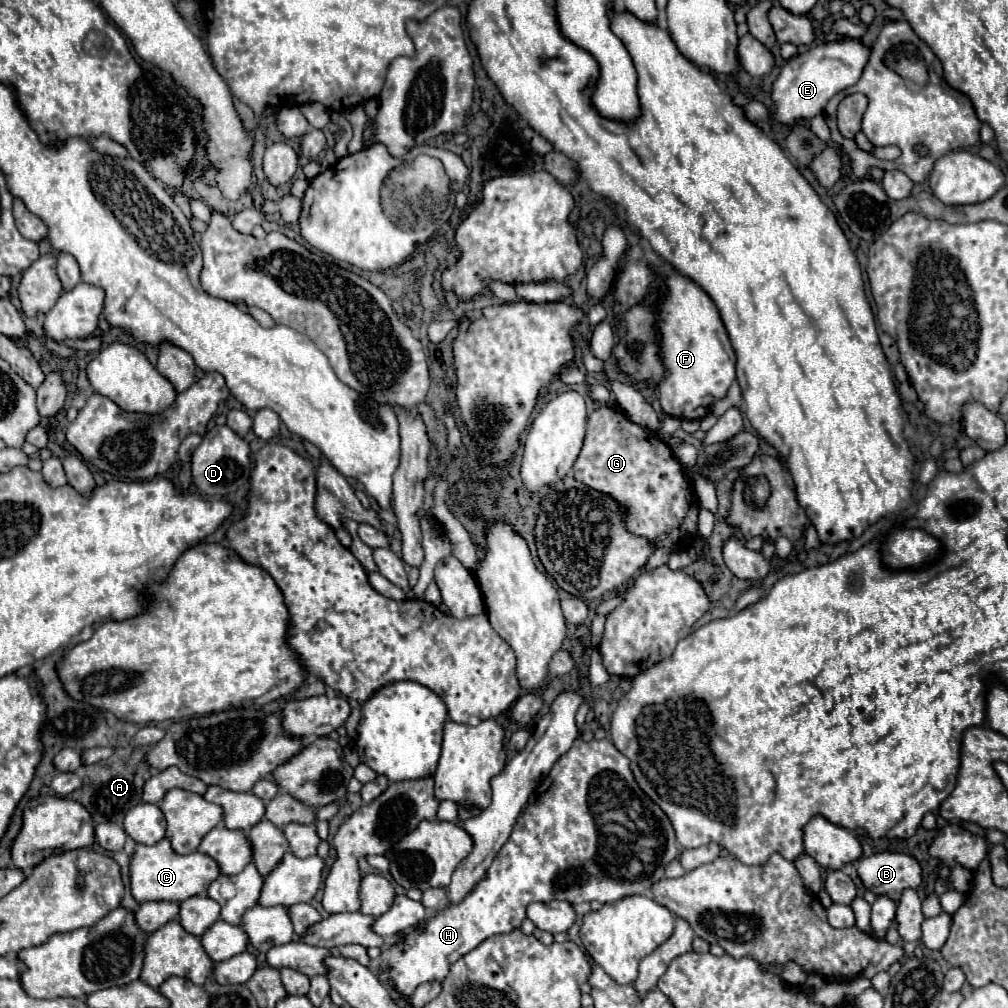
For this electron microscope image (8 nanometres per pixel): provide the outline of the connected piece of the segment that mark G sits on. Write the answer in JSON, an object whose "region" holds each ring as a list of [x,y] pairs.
{"region":[[[601,406],[589,416],[585,442],[573,472],[577,480],[613,496],[627,508],[629,532],[673,550],[689,546],[685,540],[697,530],[699,506],[685,482],[683,466],[655,432],[629,422],[621,410]]]}

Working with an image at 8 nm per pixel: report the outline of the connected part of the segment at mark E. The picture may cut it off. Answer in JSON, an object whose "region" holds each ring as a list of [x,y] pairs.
{"region":[[[847,38],[847,40],[831,40],[825,44],[817,44],[811,50],[791,58],[773,84],[771,96],[775,102],[775,110],[773,110],[775,122],[789,126],[801,118],[813,118],[821,114],[825,104],[837,92],[853,86],[861,78],[869,62],[869,56],[871,56],[871,48],[865,46],[863,40]]]}

